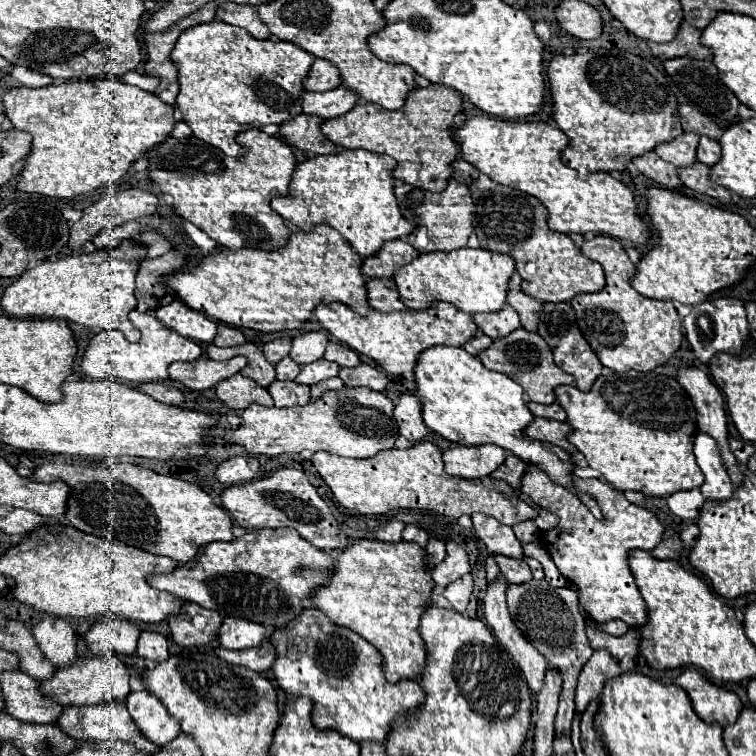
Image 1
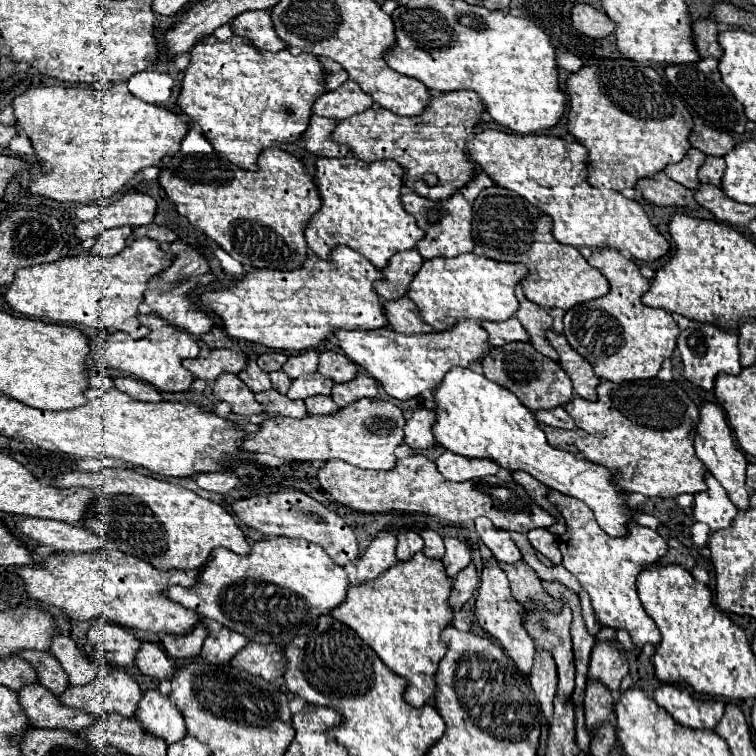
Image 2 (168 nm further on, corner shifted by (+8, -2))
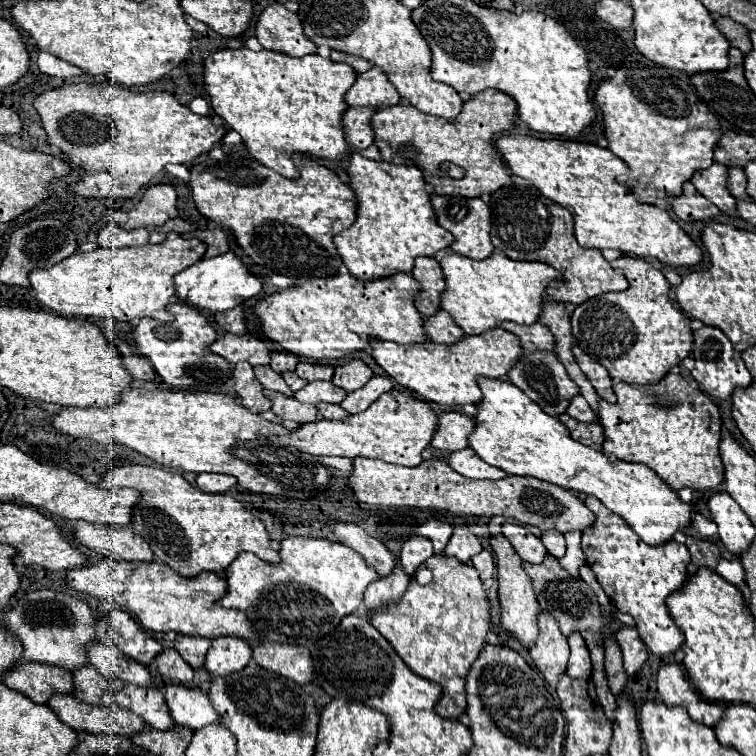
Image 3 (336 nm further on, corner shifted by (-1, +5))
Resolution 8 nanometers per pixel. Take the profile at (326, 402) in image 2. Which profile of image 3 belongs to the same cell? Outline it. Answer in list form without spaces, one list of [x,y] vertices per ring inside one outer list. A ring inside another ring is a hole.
[[[318,403],[316,407],[318,407],[318,411],[320,411],[320,415],[322,415],[324,419],[344,419],[344,417],[348,417],[348,413],[346,413],[340,405]]]

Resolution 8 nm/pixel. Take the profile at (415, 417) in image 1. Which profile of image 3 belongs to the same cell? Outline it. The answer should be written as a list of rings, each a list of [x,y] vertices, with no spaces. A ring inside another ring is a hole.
[[[442,413],[436,437],[432,439],[432,447],[440,451],[458,451],[468,447],[468,435],[474,431],[474,419],[468,419],[460,413]]]

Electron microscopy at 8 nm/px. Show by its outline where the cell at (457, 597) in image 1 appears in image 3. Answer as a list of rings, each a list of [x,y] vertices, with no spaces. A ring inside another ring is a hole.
[[[482,549],[476,557],[472,557],[472,565],[478,569],[484,583],[492,581],[492,577],[494,577],[494,559],[492,559],[490,551]]]

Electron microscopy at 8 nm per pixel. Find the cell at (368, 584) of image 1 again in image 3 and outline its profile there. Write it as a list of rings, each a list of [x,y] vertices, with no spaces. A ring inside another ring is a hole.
[[[434,555],[426,561],[426,567],[432,571],[434,581],[430,585],[418,585],[410,579],[402,601],[374,613],[370,623],[390,641],[416,675],[434,681],[444,689],[444,697],[436,705],[438,715],[458,719],[466,711],[464,685],[468,669],[488,645],[486,635],[492,629],[488,593],[474,565]]]

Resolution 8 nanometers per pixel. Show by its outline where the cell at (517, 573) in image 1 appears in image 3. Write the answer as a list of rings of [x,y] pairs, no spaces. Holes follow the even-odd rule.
[[[548,555],[544,559],[544,563],[540,565],[532,565],[532,563],[524,563],[524,571],[532,577],[532,583],[534,583],[534,591],[536,591],[536,597],[538,597],[538,603],[544,611],[548,611],[558,623],[560,623],[560,631],[564,637],[570,635],[570,631],[578,631],[584,641],[586,641],[586,647],[592,655],[592,665],[594,665],[594,671],[592,671],[592,681],[596,685],[596,695],[602,703],[602,709],[604,713],[612,719],[614,717],[614,711],[616,711],[616,697],[612,695],[610,687],[608,687],[608,681],[606,681],[606,673],[604,673],[604,617],[602,617],[602,609],[600,609],[600,603],[594,595],[594,591],[580,579],[580,577],[572,577],[568,575],[556,557]]]

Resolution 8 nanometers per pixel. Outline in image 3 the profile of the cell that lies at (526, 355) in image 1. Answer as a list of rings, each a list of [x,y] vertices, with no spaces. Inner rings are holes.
[[[530,353],[520,359],[520,365],[508,373],[510,383],[514,383],[518,389],[522,389],[534,403],[540,405],[540,409],[552,417],[560,417],[566,413],[572,397],[580,393],[578,385],[568,377],[564,365],[558,361],[554,353]]]

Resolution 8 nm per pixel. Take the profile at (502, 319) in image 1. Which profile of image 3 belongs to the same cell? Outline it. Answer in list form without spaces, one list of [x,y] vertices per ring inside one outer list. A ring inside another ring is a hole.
[[[504,321],[502,329],[514,333],[522,341],[524,351],[554,351],[554,335],[542,323],[516,325],[516,323]]]

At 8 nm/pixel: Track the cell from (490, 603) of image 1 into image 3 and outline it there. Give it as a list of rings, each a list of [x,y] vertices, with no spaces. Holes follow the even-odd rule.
[[[492,535],[490,539],[492,551],[496,553],[496,567],[498,567],[498,597],[500,597],[500,609],[502,609],[502,623],[504,627],[516,635],[522,645],[532,645],[532,641],[536,641],[536,633],[538,633],[538,625],[536,625],[536,617],[538,617],[538,601],[536,601],[536,593],[532,587],[532,579],[526,575],[526,571],[522,569],[522,559],[516,553],[516,549],[512,547],[512,543],[502,535]]]

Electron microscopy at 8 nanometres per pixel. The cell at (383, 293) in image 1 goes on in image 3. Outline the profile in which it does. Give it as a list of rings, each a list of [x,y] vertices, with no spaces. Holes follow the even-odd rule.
[[[440,309],[434,317],[426,319],[424,329],[426,329],[426,335],[430,337],[430,341],[444,343],[444,345],[454,345],[466,337],[464,331],[454,323],[454,319],[444,309]]]

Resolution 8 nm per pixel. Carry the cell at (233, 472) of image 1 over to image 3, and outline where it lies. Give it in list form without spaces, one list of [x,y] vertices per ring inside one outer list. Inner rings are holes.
[[[198,473],[196,477],[198,489],[204,493],[224,493],[236,485],[236,479],[232,475],[214,475],[214,473]]]

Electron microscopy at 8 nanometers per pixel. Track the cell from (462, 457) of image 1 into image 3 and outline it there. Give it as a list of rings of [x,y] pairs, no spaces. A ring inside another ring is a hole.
[[[462,449],[462,451],[450,453],[448,463],[454,471],[462,473],[468,479],[504,479],[506,477],[506,473],[502,469],[496,469],[496,467],[488,465],[486,461],[482,461],[480,457],[476,457],[476,453],[472,449]]]

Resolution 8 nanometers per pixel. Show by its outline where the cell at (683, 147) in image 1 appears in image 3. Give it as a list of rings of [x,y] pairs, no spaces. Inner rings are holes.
[[[714,163],[704,173],[696,173],[696,177],[692,177],[692,183],[698,189],[698,193],[702,193],[706,199],[718,205],[722,213],[730,217],[738,217],[736,199],[730,195],[726,187],[726,179],[728,179],[728,169],[724,169],[724,165]]]

